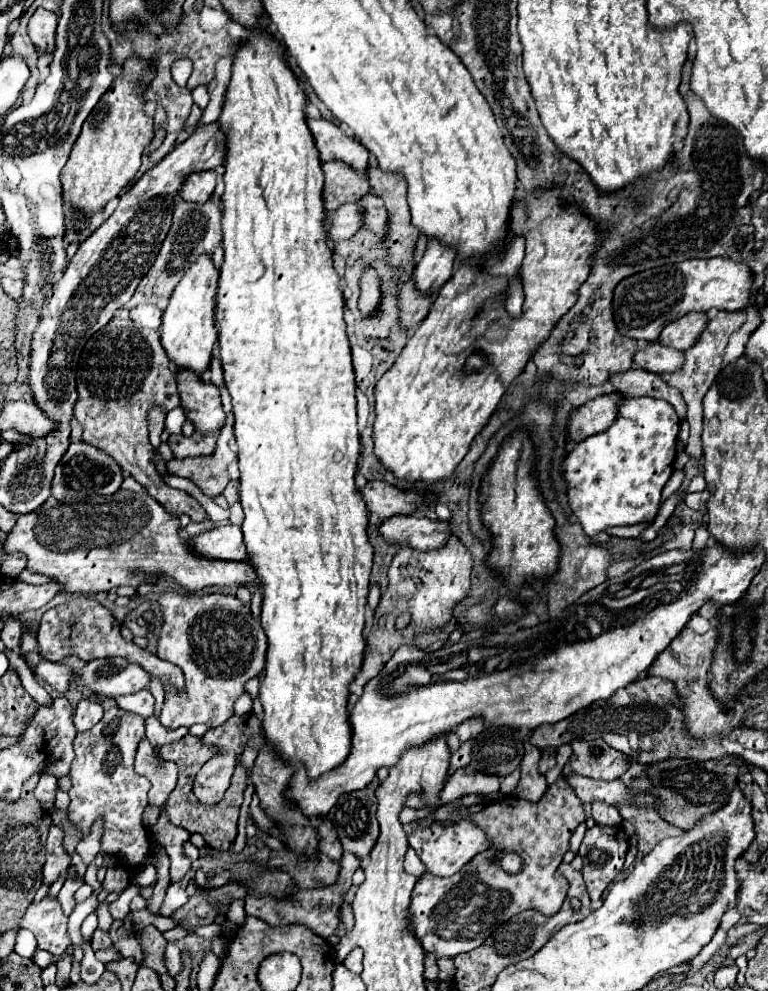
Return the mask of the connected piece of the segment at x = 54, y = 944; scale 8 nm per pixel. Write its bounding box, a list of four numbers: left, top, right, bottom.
[19,897,71,955]

